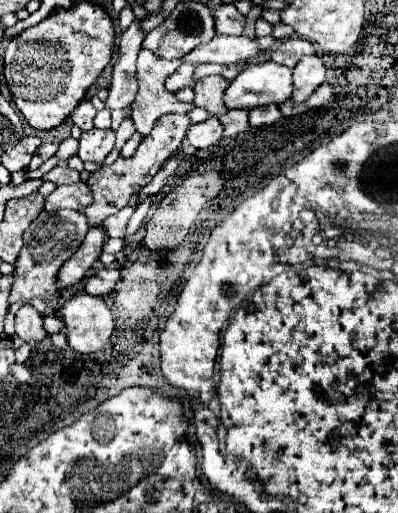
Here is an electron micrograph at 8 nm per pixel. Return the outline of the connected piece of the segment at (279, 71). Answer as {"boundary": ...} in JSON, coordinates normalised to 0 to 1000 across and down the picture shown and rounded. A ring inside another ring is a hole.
{"boundary":[[[691,119],[626,127],[565,173],[575,212],[631,212],[671,201],[711,201],[736,181],[736,146],[726,131]]]}

